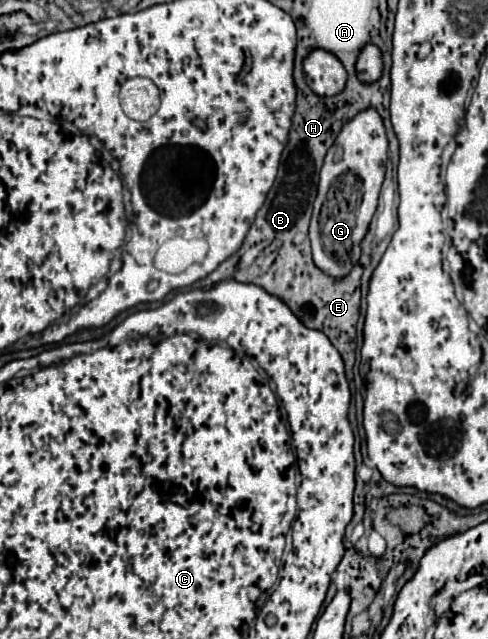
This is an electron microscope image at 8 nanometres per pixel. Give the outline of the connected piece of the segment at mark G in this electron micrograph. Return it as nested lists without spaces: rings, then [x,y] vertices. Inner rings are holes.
[[[373,107],[359,111],[353,119],[349,119],[327,151],[319,175],[321,179],[309,227],[313,261],[323,273],[339,279],[345,277],[357,263],[361,253],[359,243],[365,237],[369,221],[377,207],[379,189],[385,177],[387,153],[389,141],[385,135],[385,125],[381,115]]]

